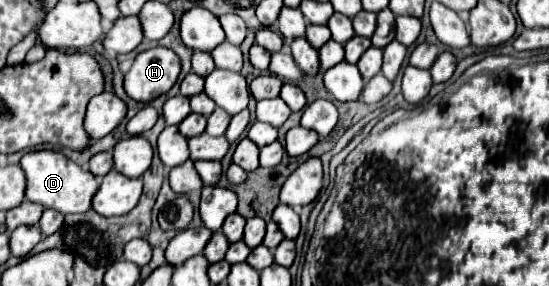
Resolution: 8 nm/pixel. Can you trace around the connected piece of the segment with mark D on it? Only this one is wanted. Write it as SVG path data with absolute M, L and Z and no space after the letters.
M54 150L28 152L24 154L20 166L28 178L26 198L30 202L36 202L44 208L52 208L60 214L82 214L90 210L92 196L98 192L98 180L90 172L82 170L78 164L68 160L64 154Z

